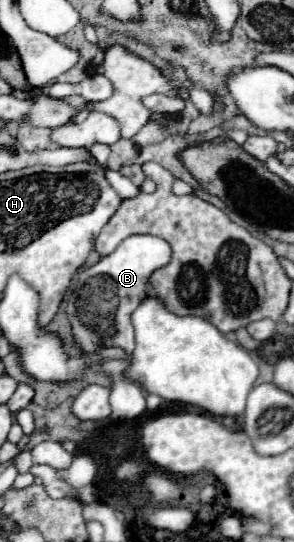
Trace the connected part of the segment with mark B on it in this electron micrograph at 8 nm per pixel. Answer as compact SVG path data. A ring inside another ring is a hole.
M128 236L110 256L104 256L96 266L80 270L78 288L74 288L74 302L70 302L66 308L76 346L80 350L90 352L98 344L122 346L128 352L134 350L134 328L130 324L130 312L142 298L148 296L150 274L166 266L166 262L170 262L170 254L170 244L158 236Z

